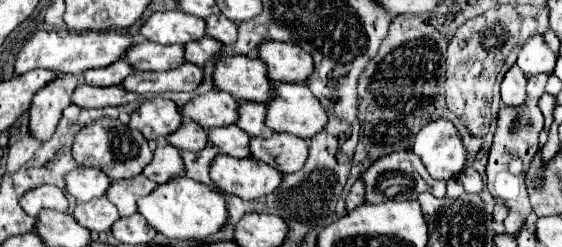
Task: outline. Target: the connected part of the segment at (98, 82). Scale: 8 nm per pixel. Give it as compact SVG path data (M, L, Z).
M118 60L108 68L84 72L84 78L86 78L86 84L90 86L116 86L116 84L122 84L122 80L130 74L132 74L132 66L126 60Z

